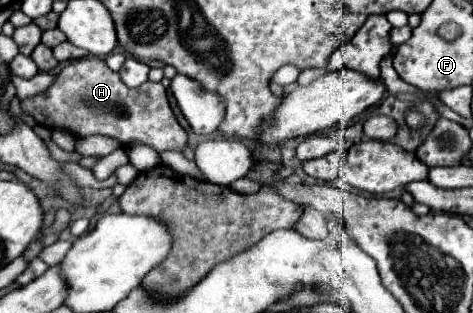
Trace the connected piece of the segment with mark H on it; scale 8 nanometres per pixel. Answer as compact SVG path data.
M82 58L64 66L56 82L42 94L20 102L22 110L30 114L38 124L60 126L78 138L104 134L112 136L128 146L132 142L144 142L156 152L184 150L188 134L178 124L168 104L166 90L160 82L144 82L138 88L128 88L120 80L118 72L110 70L102 58Z

